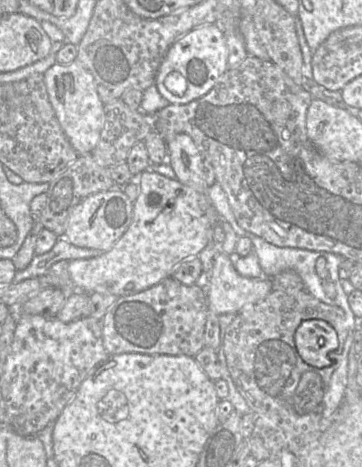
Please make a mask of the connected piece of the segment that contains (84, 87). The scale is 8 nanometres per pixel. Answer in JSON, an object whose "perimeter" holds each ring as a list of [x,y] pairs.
{"perimeter":[[[77,61],[58,64],[43,73],[49,101],[70,144],[81,154],[90,153],[97,145],[104,125],[104,103],[98,96],[92,74]]]}

